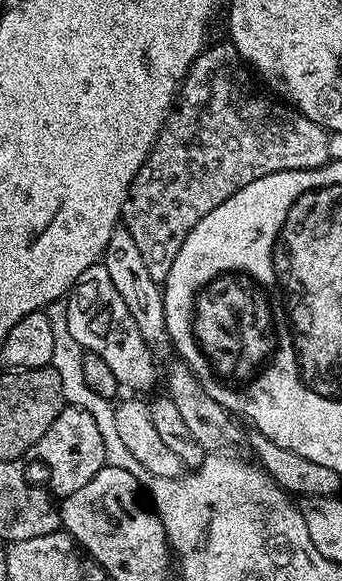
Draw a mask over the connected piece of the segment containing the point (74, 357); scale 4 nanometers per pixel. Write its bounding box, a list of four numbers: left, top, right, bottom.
[45,299,137,471]

